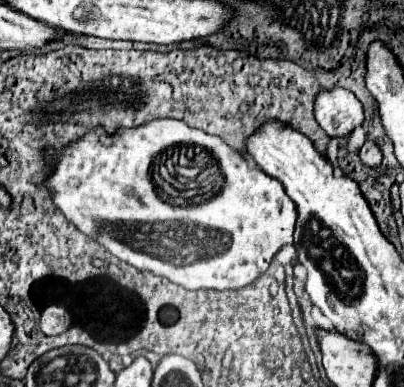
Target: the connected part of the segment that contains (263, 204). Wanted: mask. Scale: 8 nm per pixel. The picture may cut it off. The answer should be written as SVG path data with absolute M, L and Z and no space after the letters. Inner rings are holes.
M158 118L158 120L152 120L152 122L138 126L138 128L118 130L114 136L108 136L102 128L88 132L84 138L80 138L78 142L70 144L62 150L62 156L54 164L54 172L46 180L46 186L52 192L52 200L58 206L58 210L62 210L62 214L80 232L84 232L86 236L100 242L100 246L104 246L116 258L132 264L134 268L150 270L156 276L168 278L172 282L184 286L186 290L202 290L202 288L236 290L236 288L244 288L246 284L254 282L260 274L264 274L268 270L274 254L284 244L292 244L292 232L294 232L294 224L296 224L296 218L298 218L294 202L290 200L284 186L276 178L270 178L258 166L246 162L240 152L230 150L230 146L224 144L218 136L206 134L202 130L194 130L194 128L190 128L184 122L174 120L174 118Z

